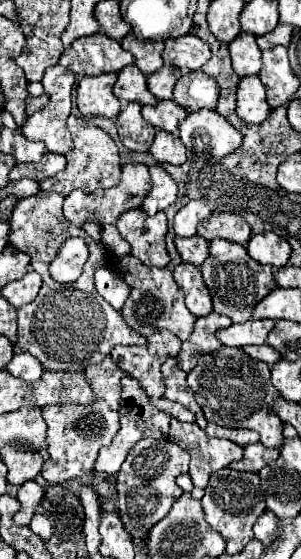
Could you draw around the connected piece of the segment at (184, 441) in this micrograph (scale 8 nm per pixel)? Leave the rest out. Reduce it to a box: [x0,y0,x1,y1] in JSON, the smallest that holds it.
[169,419,243,487]

